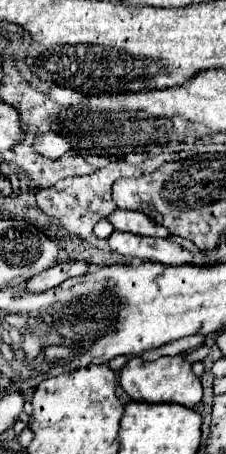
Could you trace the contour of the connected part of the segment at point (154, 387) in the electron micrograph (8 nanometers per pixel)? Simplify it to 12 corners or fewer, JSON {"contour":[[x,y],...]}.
{"contour":[[134,356],[120,372],[132,400],[194,408],[200,378],[182,356]]}

